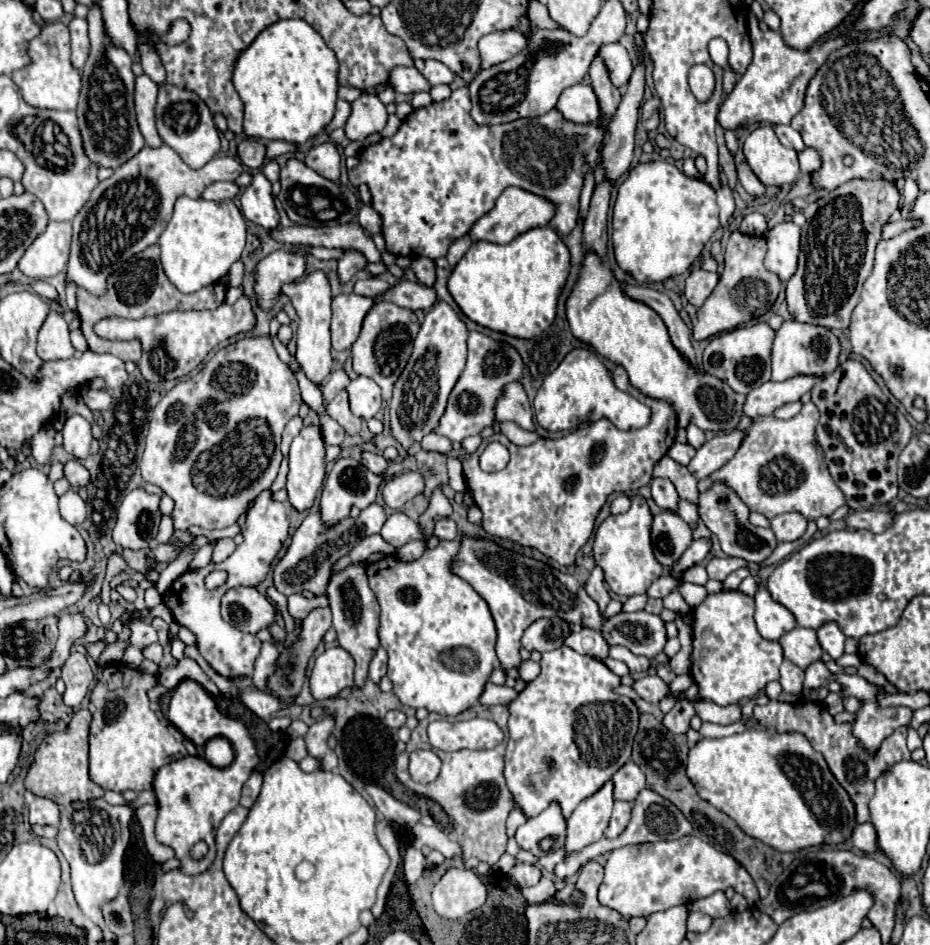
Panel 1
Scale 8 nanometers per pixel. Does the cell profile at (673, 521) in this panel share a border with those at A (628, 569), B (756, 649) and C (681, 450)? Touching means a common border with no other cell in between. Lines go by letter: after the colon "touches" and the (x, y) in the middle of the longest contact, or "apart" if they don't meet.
A: touches (652, 546)
B: apart
C: apart

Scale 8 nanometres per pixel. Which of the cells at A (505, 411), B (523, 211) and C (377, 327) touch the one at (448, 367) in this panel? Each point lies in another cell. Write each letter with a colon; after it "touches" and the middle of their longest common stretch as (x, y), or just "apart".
A: apart
B: apart
C: touches (405, 365)

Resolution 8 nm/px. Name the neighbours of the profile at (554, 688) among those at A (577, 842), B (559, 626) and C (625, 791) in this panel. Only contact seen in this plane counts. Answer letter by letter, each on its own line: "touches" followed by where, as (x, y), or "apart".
A: touches (587, 798)
B: touches (553, 649)
C: touches (619, 768)

